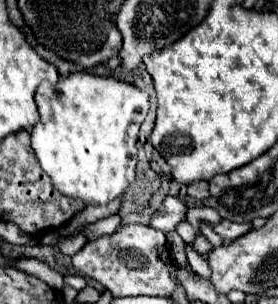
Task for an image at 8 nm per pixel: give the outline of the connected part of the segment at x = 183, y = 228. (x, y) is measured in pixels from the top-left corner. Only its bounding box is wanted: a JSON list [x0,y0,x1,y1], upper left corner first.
[176,222,196,248]

